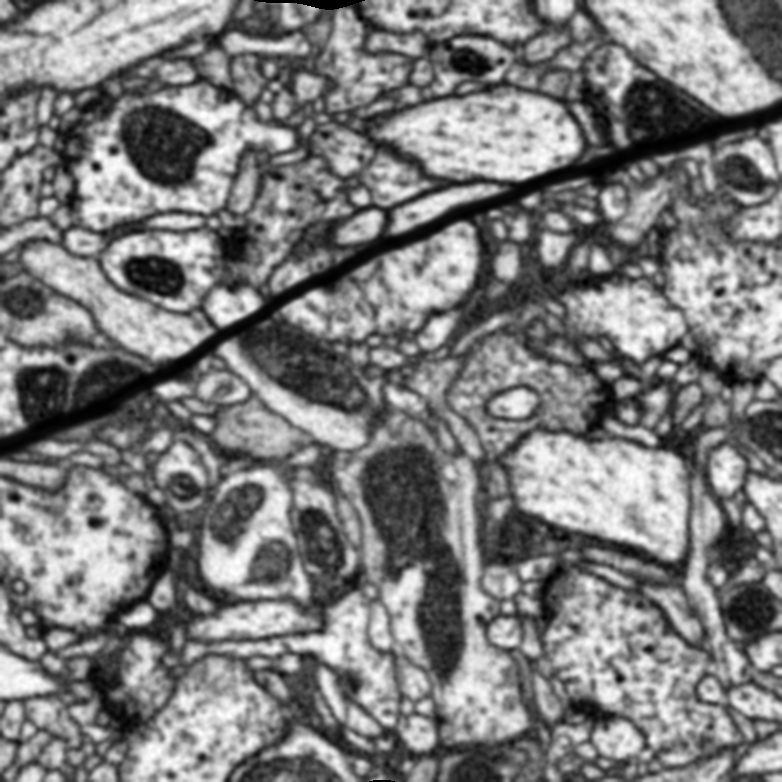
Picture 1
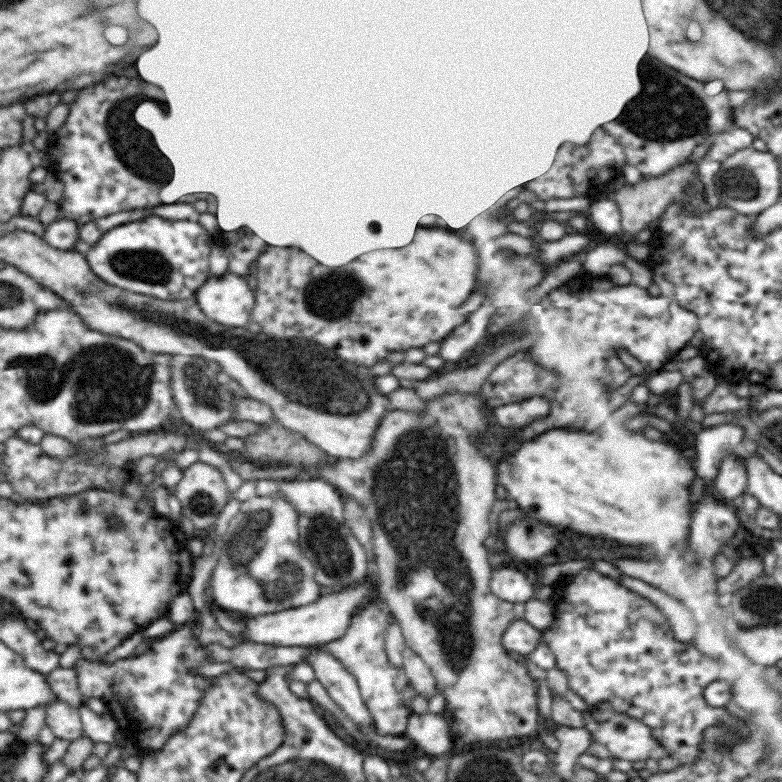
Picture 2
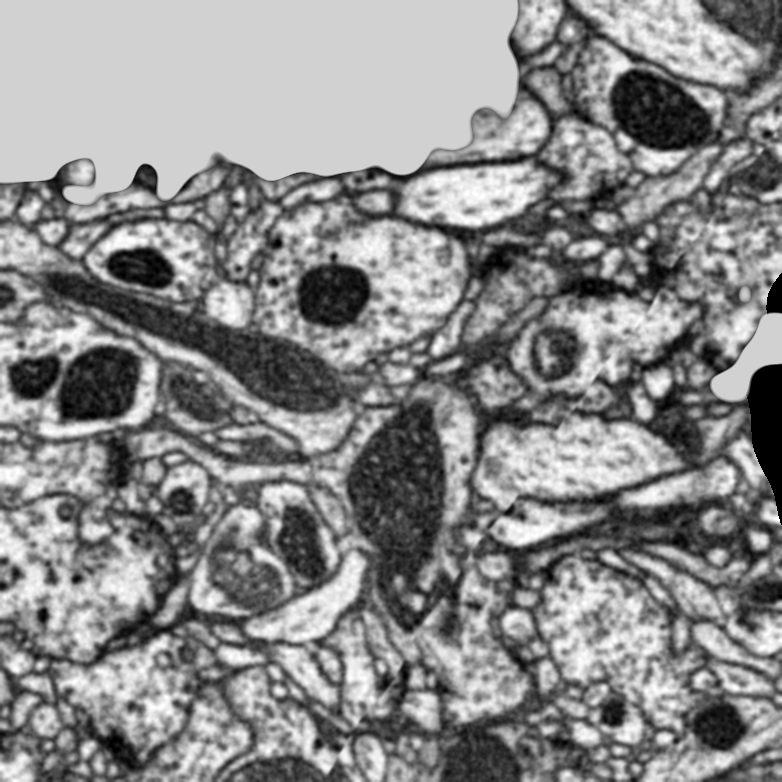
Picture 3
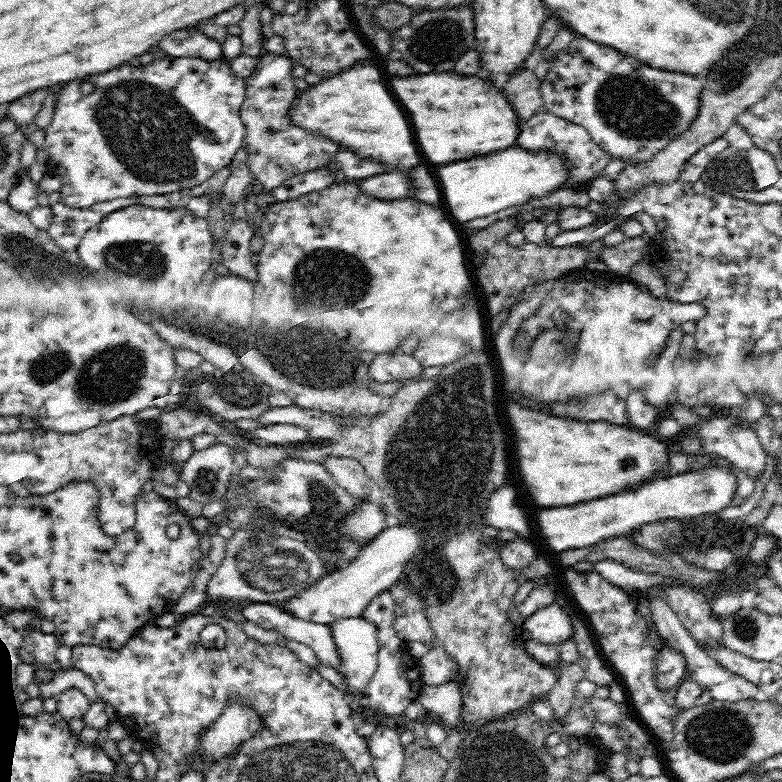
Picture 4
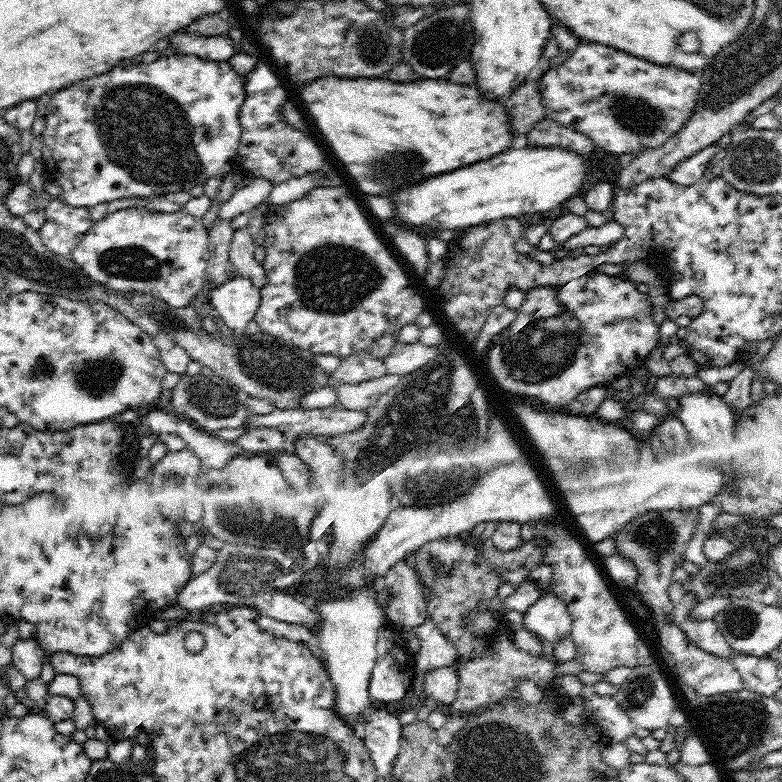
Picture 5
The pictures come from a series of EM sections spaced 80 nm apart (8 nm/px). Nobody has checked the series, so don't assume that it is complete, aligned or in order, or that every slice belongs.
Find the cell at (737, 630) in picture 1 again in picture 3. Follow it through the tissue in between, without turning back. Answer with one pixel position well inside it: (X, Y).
(767, 593)

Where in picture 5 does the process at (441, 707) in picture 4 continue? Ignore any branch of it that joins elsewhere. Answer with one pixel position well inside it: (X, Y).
(440, 685)

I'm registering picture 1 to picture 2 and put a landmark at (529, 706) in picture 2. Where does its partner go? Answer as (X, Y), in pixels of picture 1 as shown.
(516, 700)

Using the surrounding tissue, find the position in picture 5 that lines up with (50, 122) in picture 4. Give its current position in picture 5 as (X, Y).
(51, 127)

